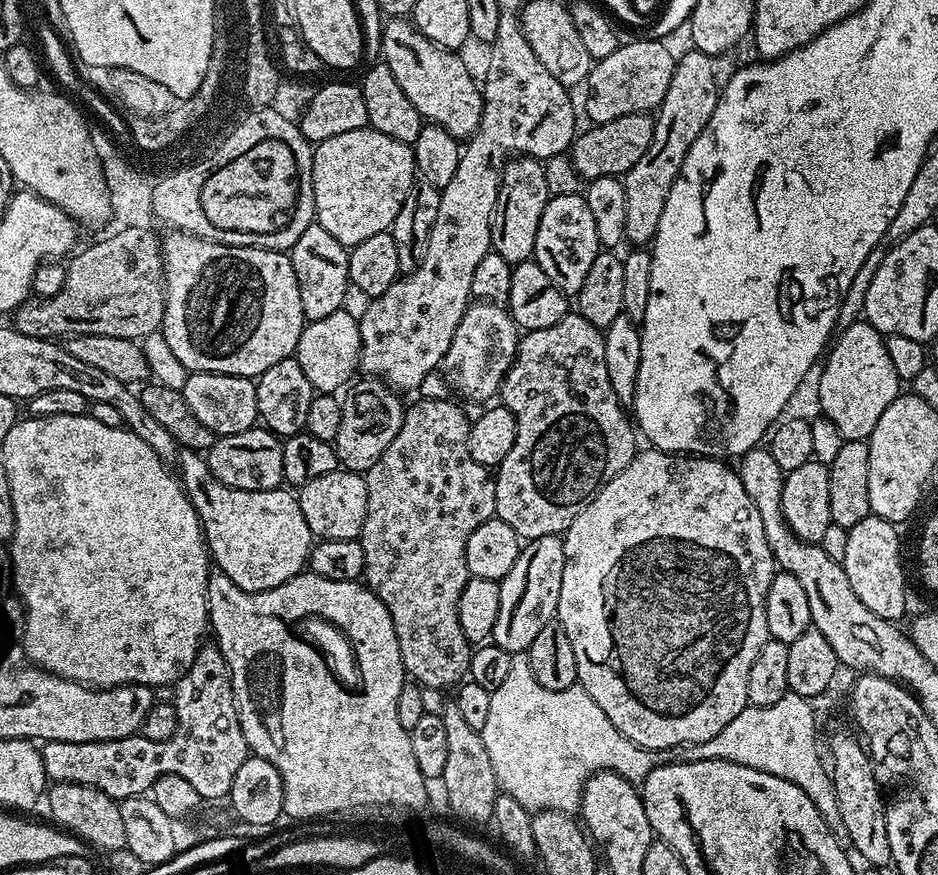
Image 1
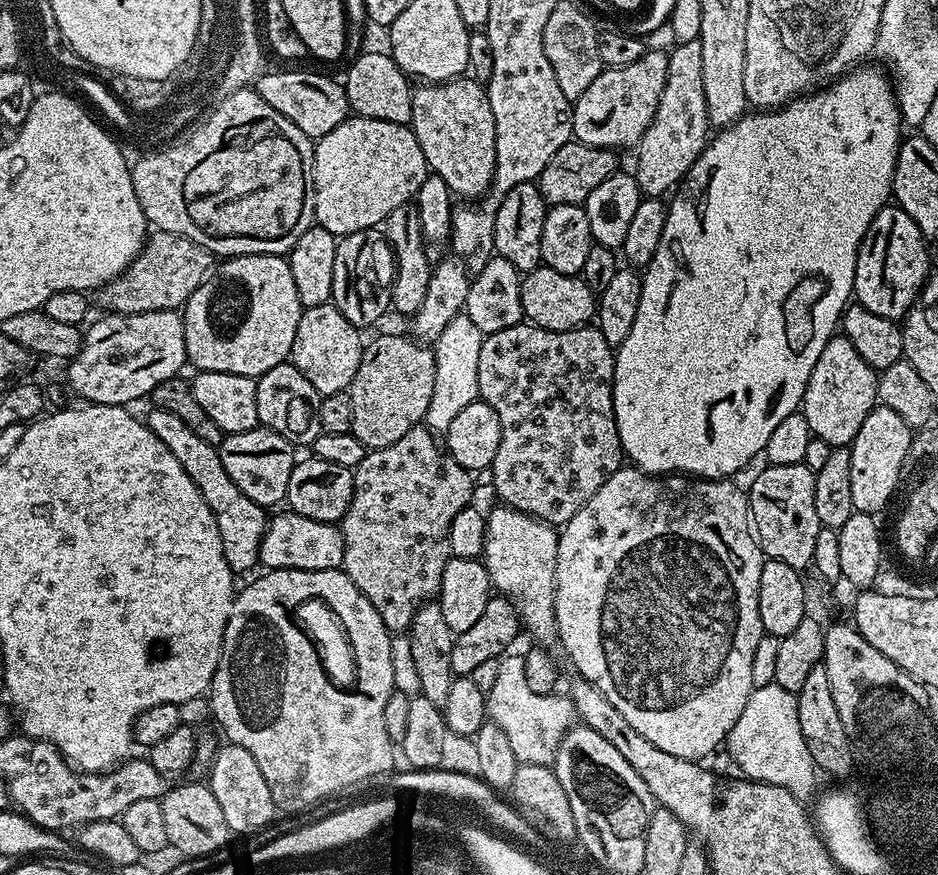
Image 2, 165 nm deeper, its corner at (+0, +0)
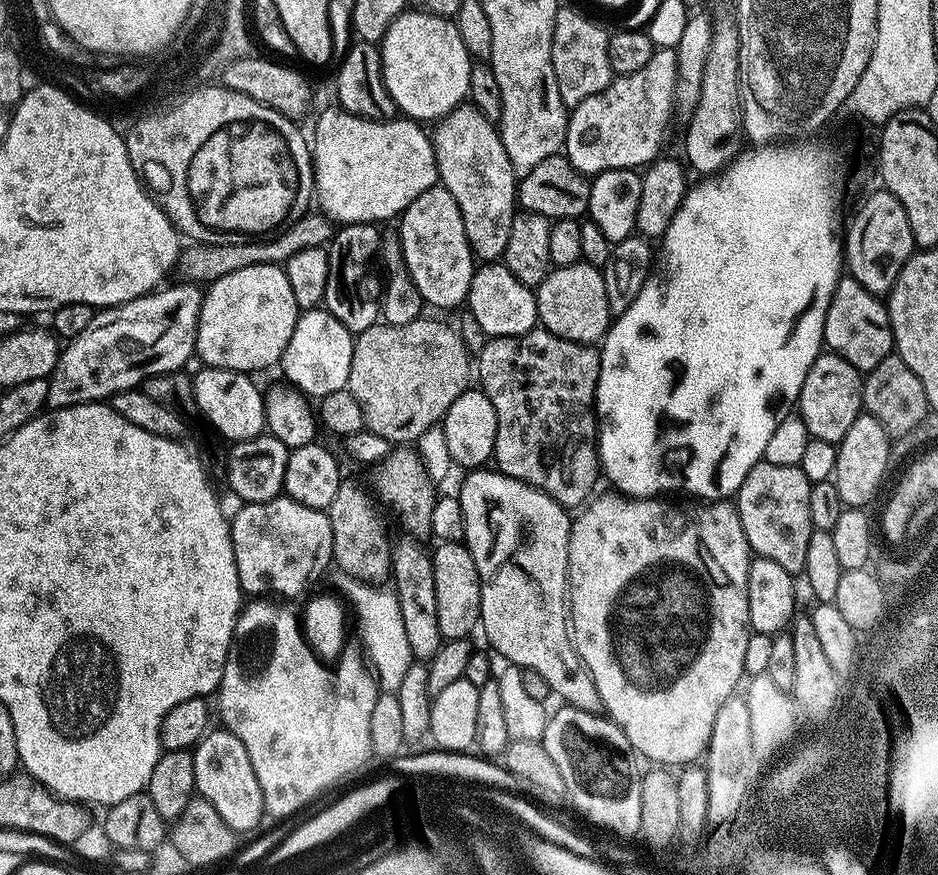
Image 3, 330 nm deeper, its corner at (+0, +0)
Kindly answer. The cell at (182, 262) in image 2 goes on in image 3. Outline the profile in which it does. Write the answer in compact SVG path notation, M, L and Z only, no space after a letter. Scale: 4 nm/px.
M312 210L303 216L294 226L287 228L281 236L255 244L202 244L193 243L192 248L185 247L177 260L175 271L180 272L179 279L192 285L207 286L218 278L226 278L226 274L234 274L234 270L246 270L246 266L255 264L283 265L298 250L318 248L327 245L334 235L333 221L319 211Z

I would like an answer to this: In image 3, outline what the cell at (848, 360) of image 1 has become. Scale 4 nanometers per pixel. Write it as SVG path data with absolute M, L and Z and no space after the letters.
M825 351L808 368L798 401L798 414L806 422L809 437L839 445L846 430L850 430L850 426L854 426L856 419L861 416L863 407L862 373L835 352Z

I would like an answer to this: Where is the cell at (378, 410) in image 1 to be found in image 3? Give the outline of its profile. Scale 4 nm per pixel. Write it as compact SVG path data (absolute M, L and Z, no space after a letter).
M421 318L405 324L377 322L355 337L347 389L358 398L358 406L362 406L365 428L382 434L389 445L404 446L418 441L424 432L443 419L454 398L468 387L468 348L463 338L440 320Z

